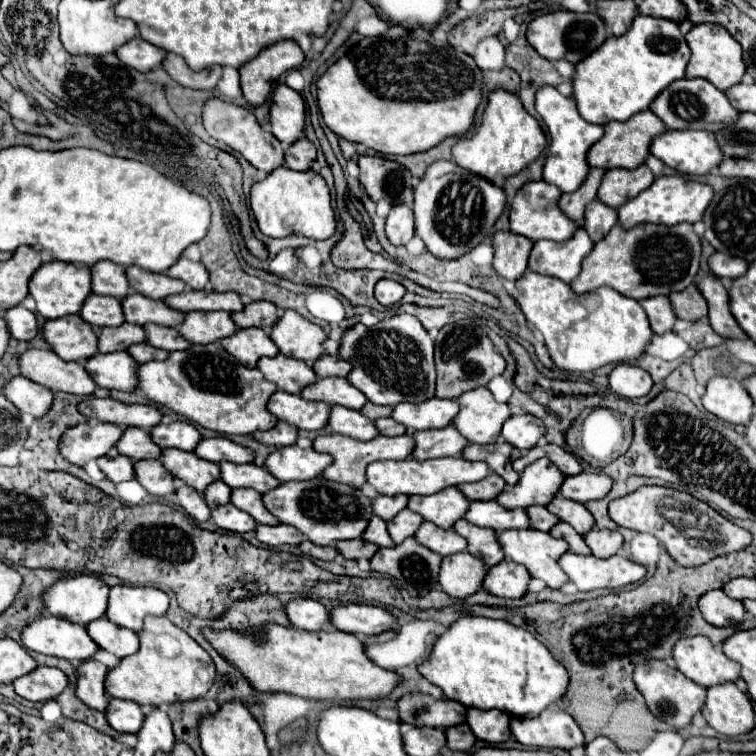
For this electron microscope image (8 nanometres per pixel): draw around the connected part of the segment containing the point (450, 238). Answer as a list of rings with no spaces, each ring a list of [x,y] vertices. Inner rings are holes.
[[[451,160],[433,162],[415,186],[415,234],[439,258],[459,258],[477,246],[493,228],[505,208],[505,194],[489,180],[465,172]]]

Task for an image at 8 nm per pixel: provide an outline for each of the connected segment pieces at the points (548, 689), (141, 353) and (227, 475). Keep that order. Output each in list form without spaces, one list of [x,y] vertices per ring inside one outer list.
[[[463,616],[453,622],[445,634],[437,638],[433,650],[425,662],[417,666],[419,674],[431,684],[439,686],[449,700],[457,700],[463,706],[475,706],[481,710],[501,710],[509,716],[533,718],[561,698],[569,684],[567,670],[553,658],[553,654],[535,640],[527,630],[521,630],[505,620],[491,620],[481,616]]]
[[[149,342],[133,344],[127,352],[129,352],[139,364],[145,364],[145,362],[151,362],[151,360],[167,360],[167,358],[169,358],[169,352],[159,350],[159,348],[155,348],[155,346],[151,346]]]
[[[221,462],[219,466],[221,466],[221,480],[231,488],[253,488],[265,494],[281,484],[267,468],[255,464]]]

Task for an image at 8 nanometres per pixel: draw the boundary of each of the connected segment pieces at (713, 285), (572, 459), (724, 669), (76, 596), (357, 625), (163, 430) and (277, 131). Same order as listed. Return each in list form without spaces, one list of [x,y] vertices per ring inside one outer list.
[[[705,274],[703,278],[695,280],[695,286],[699,288],[699,292],[703,294],[707,306],[709,306],[709,322],[711,328],[723,336],[723,338],[741,338],[745,340],[745,332],[739,328],[739,324],[735,322],[731,310],[729,310],[729,298],[727,298],[727,290],[723,288],[721,280]]]
[[[537,444],[537,446],[531,448],[523,458],[513,460],[513,470],[523,472],[525,466],[533,464],[535,460],[539,460],[539,458],[543,458],[543,456],[547,456],[549,460],[553,460],[553,464],[555,464],[565,476],[575,476],[575,474],[579,474],[579,472],[583,470],[581,464],[579,464],[579,460],[577,460],[577,456],[571,454],[571,452],[567,452],[565,448],[561,448],[561,446],[557,446],[557,444]]]
[[[705,636],[681,638],[673,648],[673,660],[689,680],[695,680],[703,688],[737,682],[741,678],[739,664],[729,660]]]
[[[75,574],[57,580],[43,592],[43,606],[49,614],[87,626],[105,616],[109,586],[93,574]]]
[[[369,604],[337,606],[329,612],[329,624],[349,634],[381,634],[397,626],[395,616]]]
[[[171,422],[171,424],[157,424],[149,430],[155,444],[161,448],[179,448],[193,452],[201,442],[201,434],[189,422]]]
[[[277,84],[269,108],[269,126],[273,136],[289,146],[303,136],[305,126],[305,104],[303,98],[287,84]]]

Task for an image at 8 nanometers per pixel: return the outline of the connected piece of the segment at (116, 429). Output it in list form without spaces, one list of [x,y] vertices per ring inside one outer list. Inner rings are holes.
[[[87,422],[69,428],[61,442],[59,450],[61,454],[77,466],[85,466],[93,458],[101,458],[115,448],[117,438],[121,438],[123,428],[113,424],[101,424],[101,422]]]

